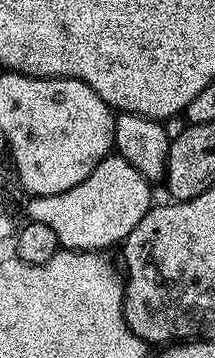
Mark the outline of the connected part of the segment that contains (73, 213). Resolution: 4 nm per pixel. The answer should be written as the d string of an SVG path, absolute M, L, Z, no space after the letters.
M110 152L83 184L75 184L75 188L51 196L30 197L24 217L31 222L47 224L47 228L55 232L58 247L105 252L108 246L124 243L135 224L139 224L149 207L154 205L155 198L149 186L150 179L144 178L139 168L132 166L123 155Z

